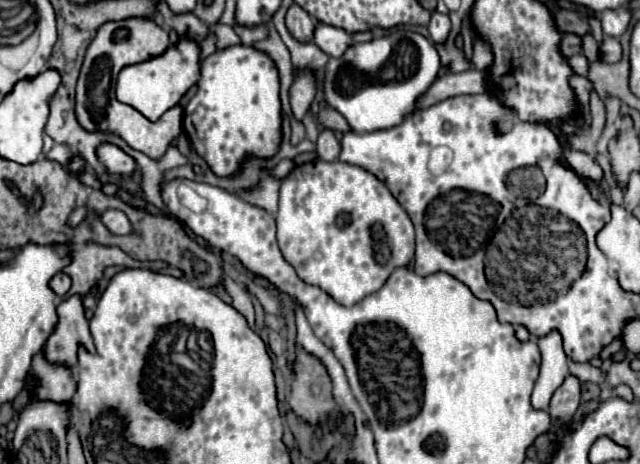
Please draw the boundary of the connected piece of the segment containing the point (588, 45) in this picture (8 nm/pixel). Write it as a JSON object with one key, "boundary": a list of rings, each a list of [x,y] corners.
{"boundary":[[[591,34],[583,36],[583,52],[585,52],[585,56],[589,58],[589,62],[601,62],[601,48],[599,48],[599,42],[597,42]]]}

